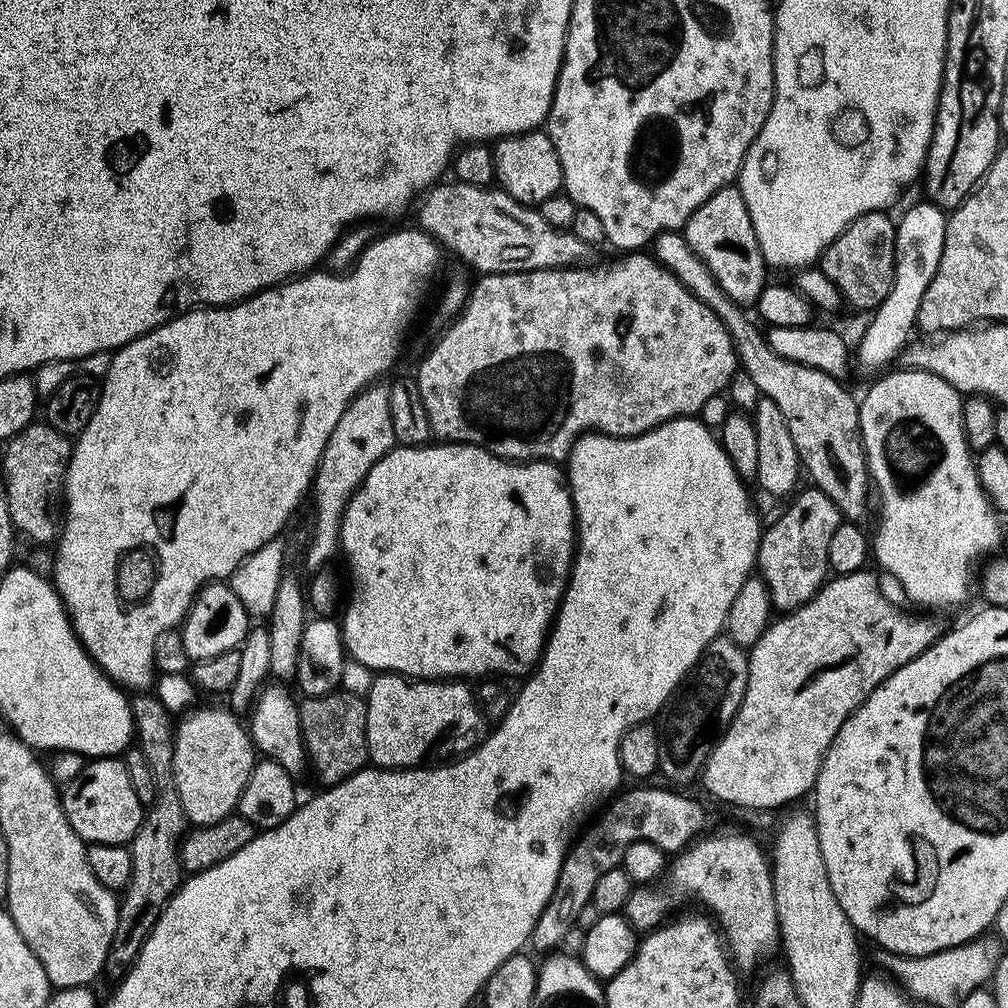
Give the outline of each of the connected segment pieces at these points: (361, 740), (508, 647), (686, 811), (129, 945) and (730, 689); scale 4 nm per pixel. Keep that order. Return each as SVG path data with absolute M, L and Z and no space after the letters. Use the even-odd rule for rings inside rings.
M335 690L324 696L305 697L299 703L299 722L309 763L312 770L317 770L323 785L340 784L369 763L366 742L367 708L367 701L363 697L343 690Z
M436 442L436 443L433 443L433 444L432 444L432 445L431 445L431 446L425 446L425 447L422 447L422 448L406 448L406 447L403 447L403 446L396 446L396 447L393 447L393 449L392 449L392 451L390 451L390 452L388 452L388 453L387 453L387 454L386 454L386 455L385 455L385 456L384 456L384 457L383 457L383 458L382 458L382 459L380 459L380 460L379 460L379 462L377 462L377 464L375 464L375 465L374 465L374 467L372 467L372 469L371 469L371 470L370 470L370 471L368 471L368 473L367 473L367 474L366 474L366 478L365 478L365 479L364 479L364 481L363 481L363 482L361 482L361 483L360 483L360 487L359 487L359 488L357 488L357 490L356 490L356 493L355 493L355 494L353 494L353 496L352 496L352 497L350 497L350 499L349 499L349 500L348 500L348 505L347 505L347 506L346 506L346 510L345 510L345 511L344 511L344 517L343 517L343 518L342 518L342 522L341 522L341 523L340 523L340 547L339 547L339 551L340 551L340 552L341 552L341 553L342 553L342 556L343 556L343 552L344 552L344 560L345 560L345 562L346 562L346 563L348 563L348 572L349 572L349 574L350 574L350 575L352 575L352 593L350 593L350 594L349 594L349 596L348 596L348 593L347 593L347 596L346 596L346 603L345 603L345 604L344 604L344 605L343 605L343 608L344 608L344 607L345 607L345 608L344 608L344 620L343 620L343 619L342 619L342 633L343 633L343 643L344 643L344 647L345 647L345 649L346 649L346 652L347 652L347 655L348 655L348 656L349 656L349 657L351 657L351 659L354 659L354 660L357 660L357 661L358 661L358 663L362 663L362 664L364 664L364 665L365 665L365 667L367 667L367 668L368 668L368 669L371 669L371 671L372 671L372 672L373 672L373 673L376 673L376 674L399 674L399 675L401 675L401 676L407 676L407 677L409 677L409 678L411 678L411 679L414 679L414 680L447 680L447 681L449 681L449 682L456 682L456 681L459 681L459 680L460 680L460 679L461 679L461 678L468 678L468 677L464 677L464 676L476 676L476 677L475 677L475 678L496 678L496 677L500 677L500 678L509 678L509 677L508 677L508 676L520 676L520 675L521 675L521 676L520 676L520 677L523 677L523 676L524 676L524 675L525 675L525 674L528 674L528 673L531 673L531 672L532 672L532 671L533 671L533 669L535 669L535 667L536 667L536 665L537 665L537 664L539 664L539 663L540 663L540 654L541 654L541 652L543 652L543 650L544 650L544 646L545 646L545 644L547 644L547 643L548 643L548 634L549 634L549 632L551 632L551 630L552 630L552 622L553 622L553 620L555 620L555 619L556 619L556 611L557 611L557 610L559 610L559 608L560 608L560 601L561 601L561 600L563 600L563 598L564 598L564 592L565 592L565 591L566 591L566 589L567 589L567 588L568 588L568 576L569 576L569 575L570 575L570 574L571 574L571 573L572 573L572 561L573 561L573 559L574 559L574 553L575 553L575 551L576 551L576 545L577 545L577 543L578 543L578 537L577 537L577 535L576 535L576 508L575 508L575 506L574 506L574 505L573 505L573 504L572 504L572 493L571 493L571 491L570 491L570 489L569 489L569 486L568 486L568 482L567 482L567 479L566 479L566 476L565 476L565 473L564 473L564 472L563 472L563 471L561 471L561 469L560 469L560 472L559 472L559 470L558 470L558 469L556 469L556 468L559 468L559 467L557 467L557 465L556 465L556 464L555 464L555 463L552 463L552 462L549 462L549 461L546 461L546 460L529 460L529 461L527 461L527 462L517 462L517 461L515 461L515 460L503 460L503 459L502 459L502 457L501 457L501 456L495 456L495 455L494 455L494 454L490 454L490 453L489 453L489 452L488 452L488 451L486 451L486 450L485 450L485 449L484 449L484 448L479 448L479 447L478 447L478 446L474 446L474 445L473 445L473 444L453 444L453 443L451 443L451 442Z
M668 786L632 787L636 788L630 789L625 796L617 795L599 813L600 821L592 829L589 827L569 848L568 855L562 862L560 883L554 886L554 894L550 902L546 902L532 931L530 948L534 951L548 954L561 947L566 932L576 926L578 910L591 901L598 878L602 878L606 870L621 867L626 850L634 842L645 840L665 854L679 854L705 831L704 823L707 822L708 816L704 813L703 806L698 801L683 796L680 793L683 791L673 790Z
M136 694L131 697L132 721L136 727L134 733L135 747L146 758L150 766L150 774L154 774L154 786L156 787L156 797L154 802L147 805L144 813L144 820L138 826L134 838L127 845L130 854L130 882L122 890L118 903L118 926L114 926L114 938L110 942L110 950L106 954L103 975L109 976L112 982L123 980L125 974L134 966L146 938L154 930L158 918L164 912L164 907L172 900L182 883L182 869L180 867L180 841L184 839L189 831L190 825L186 818L186 810L182 810L182 798L178 794L178 786L174 782L174 716L168 711L168 705L164 703L159 695Z
M726 634L714 637L706 650L702 650L696 665L688 671L684 681L676 687L658 720L658 772L669 780L665 780L669 785L684 786L680 784L701 779L704 764L710 758L714 746L732 725L733 718L742 706L747 685L748 652L739 648Z

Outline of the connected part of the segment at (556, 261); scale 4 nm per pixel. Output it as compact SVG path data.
M459 182L444 183L433 184L419 197L414 208L417 220L415 223L419 231L427 232L437 244L443 246L447 251L449 248L458 259L473 264L478 270L477 273L533 272L547 268L570 268L583 265L587 261L584 259L590 252L590 245L582 242L582 238L578 238L571 230L550 226L550 222L542 218L539 210L526 204L519 204L499 187Z

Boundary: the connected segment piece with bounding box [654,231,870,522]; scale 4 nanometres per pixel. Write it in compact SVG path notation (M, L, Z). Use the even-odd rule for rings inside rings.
M679 231L664 232L654 241L656 263L661 264L682 286L686 286L727 326L736 347L736 359L739 367L751 378L760 396L769 396L782 410L790 436L797 447L803 471L815 487L821 488L838 506L841 517L848 522L863 521L863 516L870 512L870 481L868 463L864 453L864 439L860 433L860 405L857 397L852 397L843 388L837 377L826 374L817 368L799 364L782 358L770 350L765 333L756 329L757 321L748 320L741 305L736 304L718 286L714 274L690 250L686 238Z

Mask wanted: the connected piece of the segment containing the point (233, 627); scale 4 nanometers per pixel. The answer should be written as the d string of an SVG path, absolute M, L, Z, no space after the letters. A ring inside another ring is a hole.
M209 582L194 598L178 635L184 643L184 652L189 656L189 661L195 662L237 651L248 637L249 627L250 617L246 606L242 606L238 594L234 594L231 583Z

